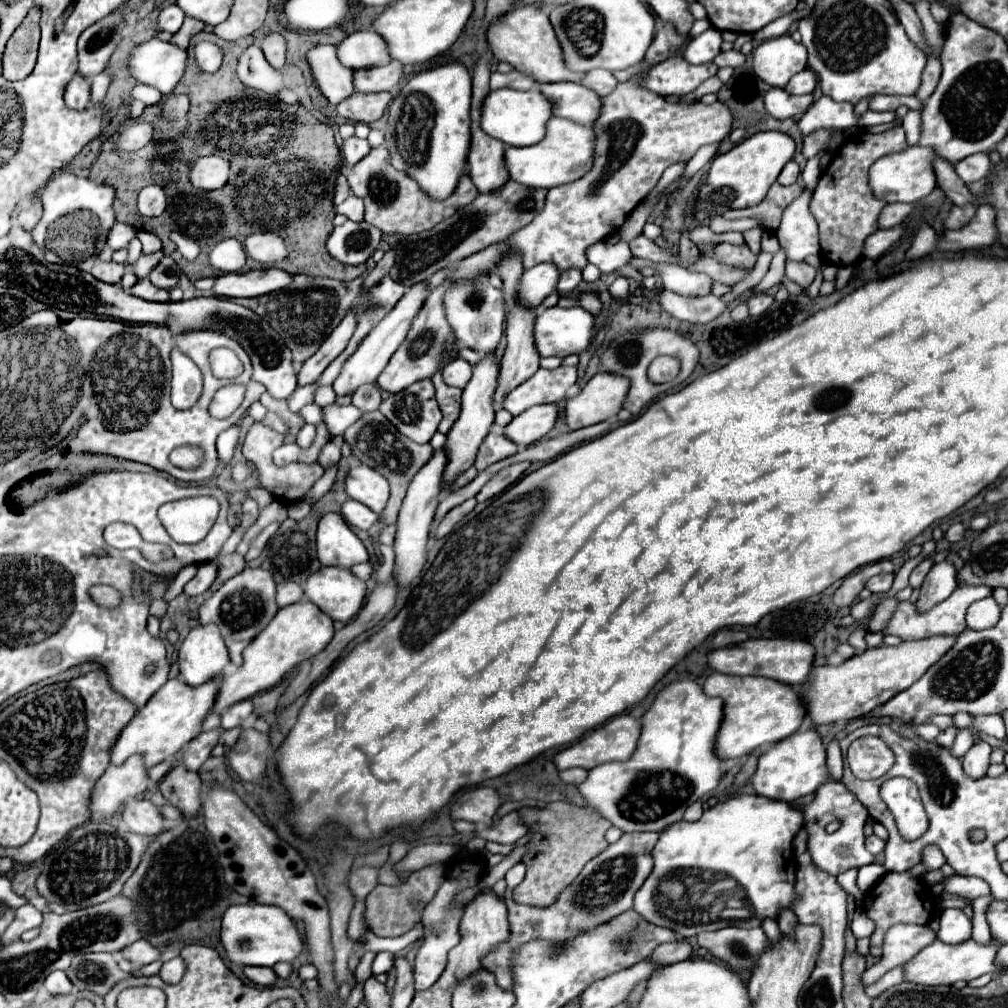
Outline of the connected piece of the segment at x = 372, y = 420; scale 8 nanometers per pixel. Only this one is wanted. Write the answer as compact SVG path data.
M380 411L364 413L352 427L346 429L344 439L348 441L354 457L358 457L364 465L376 469L390 481L390 501L382 511L382 519L384 519L384 527L394 523L412 477L432 457L430 443L422 443L422 445L412 443L412 439L408 439L406 435L400 435L400 431L396 431L396 427Z

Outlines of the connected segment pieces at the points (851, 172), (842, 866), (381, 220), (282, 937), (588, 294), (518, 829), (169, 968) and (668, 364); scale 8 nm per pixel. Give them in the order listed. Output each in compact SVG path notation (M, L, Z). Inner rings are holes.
M892 127L884 133L856 133L852 135L832 157L830 165L822 171L820 181L814 189L810 211L818 221L820 229L820 255L836 267L856 265L862 259L864 241L878 231L878 215L886 207L884 201L872 195L868 185L868 169L874 161L888 153L906 149L906 133L902 127Z
M830 781L816 789L814 799L806 805L802 805L802 827L808 833L808 853L812 855L812 861L822 871L828 871L830 875L840 875L848 869L860 869L864 865L874 863L874 855L866 851L864 847L864 823L868 819L866 807L852 795L842 781ZM834 819L842 819L842 827L836 833L822 833L822 825L828 825Z
M384 145L372 147L368 157L364 157L364 159L360 159L360 163L352 165L352 169L348 173L348 183L350 183L352 193L358 195L366 205L364 219L388 235L414 235L420 231L428 231L436 223L448 219L448 215L454 215L456 211L460 211L460 207L466 207L468 203L472 203L472 199L476 199L476 195L480 195L480 191L470 181L470 175L466 173L460 177L458 189L448 199L444 199L444 201L428 199L428 195L424 195L424 191L420 191L420 187L414 179L408 179L408 175L404 175L404 171L396 171L392 167L388 149Z
M252 901L246 905L228 907L222 917L220 941L226 949L226 957L240 967L274 967L280 961L294 961L304 947L304 941L286 911L274 905L258 905Z
M580 291L578 303L582 309L590 311L592 315L600 315L600 311L602 311L602 301L598 299L598 295L594 291Z
M512 811L508 815L504 815L496 827L482 829L482 839L510 845L510 843L516 843L518 839L522 839L526 833L528 833L528 827L524 825L520 813Z
M176 957L176 959L168 961L168 963L164 963L158 975L162 977L164 983L166 983L166 981L168 981L170 985L178 983L178 981L182 979L182 975L184 975L184 961L182 961L180 957Z
M658 357L652 361L650 369L648 369L648 377L654 383L666 383L672 381L680 371L680 363L674 357Z

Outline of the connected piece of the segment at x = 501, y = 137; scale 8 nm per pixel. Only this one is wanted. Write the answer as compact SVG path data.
M498 89L484 99L480 125L490 137L510 147L530 147L544 139L546 123L550 117L552 117L552 103L548 103L548 99L544 99L544 95L538 89L530 89L530 91Z

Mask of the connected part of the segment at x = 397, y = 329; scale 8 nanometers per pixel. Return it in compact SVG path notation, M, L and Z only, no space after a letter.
M428 281L424 283L416 283L414 287L410 287L402 299L396 303L396 307L378 323L378 327L374 327L374 331L358 345L358 349L352 353L352 357L346 361L346 365L342 367L340 377L334 381L334 391L336 395L352 395L360 385L366 383L374 383L376 377L382 373L382 369L388 365L390 357L394 355L394 351L400 347L400 343L406 339L408 335L408 327L412 325L412 319L416 317L416 311L420 311L420 305L424 305L424 299L428 299L430 295L430 285Z

